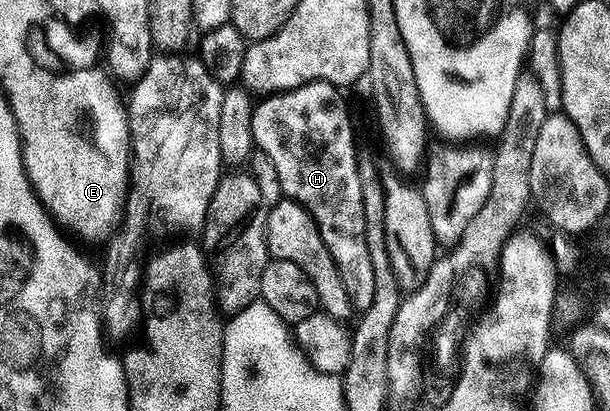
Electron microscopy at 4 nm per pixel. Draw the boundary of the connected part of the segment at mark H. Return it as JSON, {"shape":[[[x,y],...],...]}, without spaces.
{"shape":[[[308,82],[293,90],[261,97],[252,111],[252,140],[274,160],[284,197],[302,203],[316,221],[342,276],[352,309],[359,312],[370,308],[373,300],[374,268],[366,244],[356,138],[352,135],[348,106],[340,94],[343,93],[329,82]]]}

